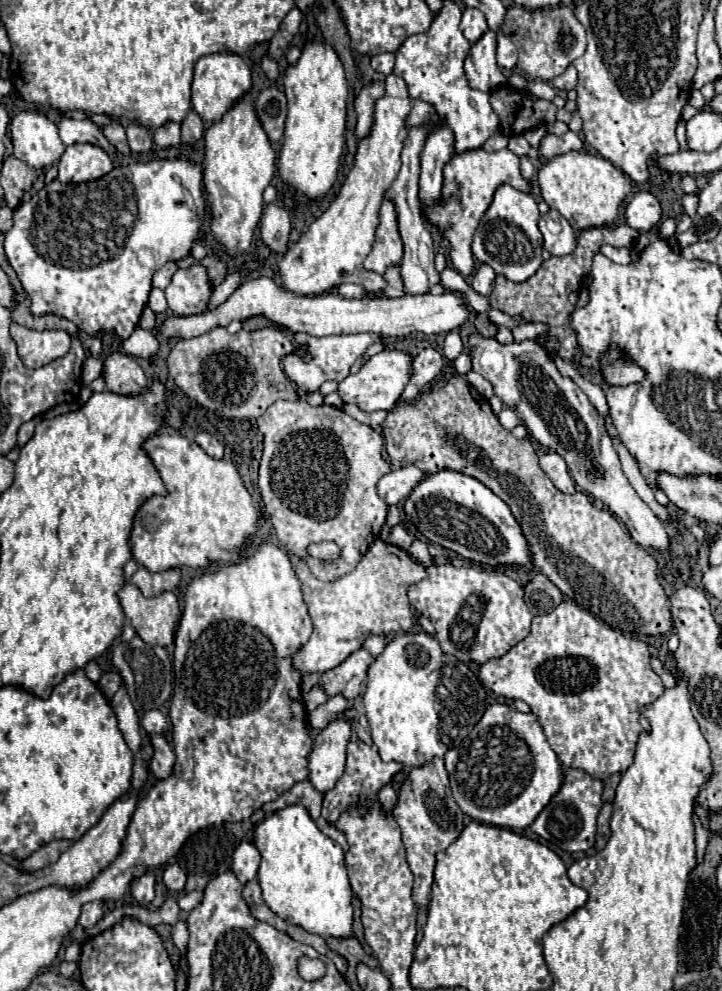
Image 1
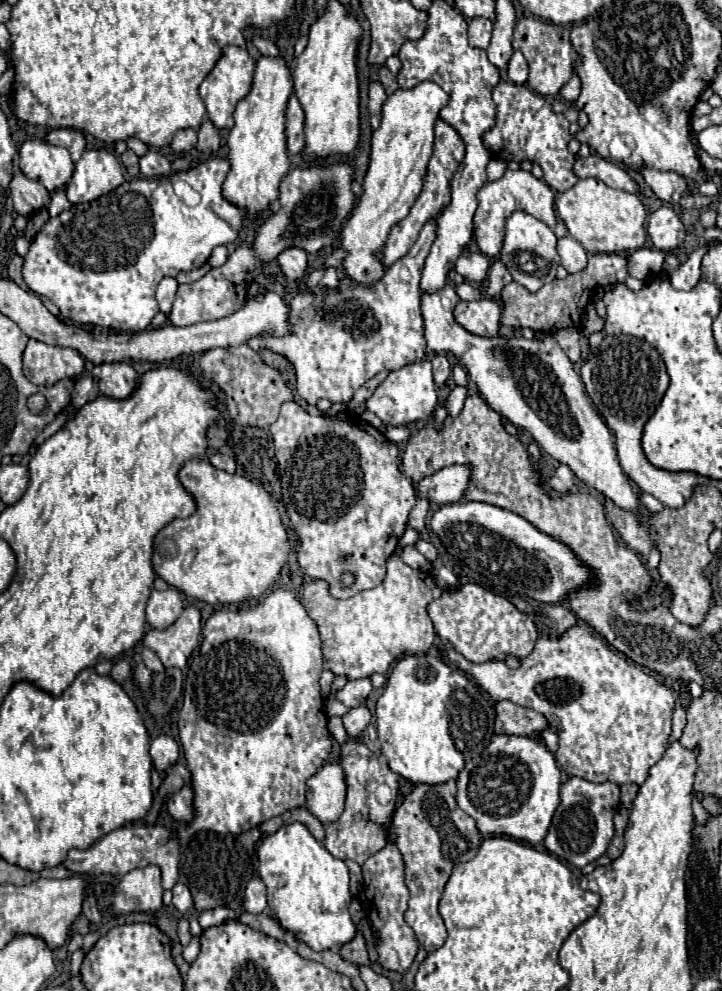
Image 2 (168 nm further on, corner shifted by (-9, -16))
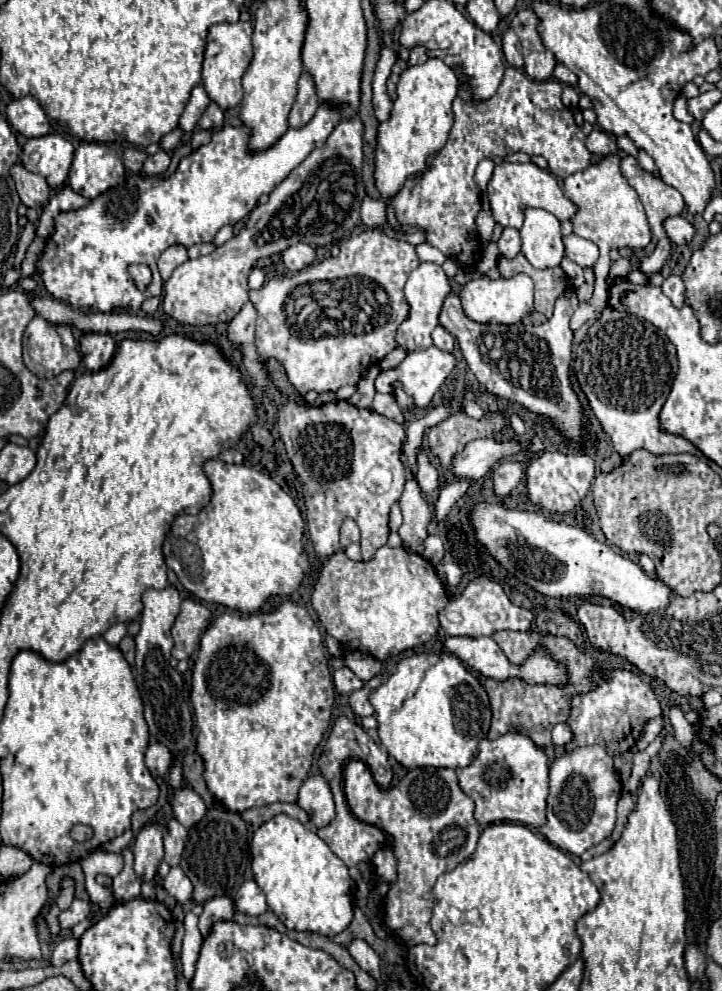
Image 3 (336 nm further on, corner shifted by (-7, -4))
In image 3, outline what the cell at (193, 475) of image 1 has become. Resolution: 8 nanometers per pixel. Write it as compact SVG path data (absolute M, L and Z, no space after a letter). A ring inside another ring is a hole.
M212 458L204 464L204 470L214 488L212 500L196 516L178 516L174 520L164 544L168 568L178 574L180 584L194 596L244 614L258 612L272 596L290 596L300 588L308 570L312 570L308 552L302 544L306 522L292 496L288 496L266 472L245 464L227 464L220 458Z

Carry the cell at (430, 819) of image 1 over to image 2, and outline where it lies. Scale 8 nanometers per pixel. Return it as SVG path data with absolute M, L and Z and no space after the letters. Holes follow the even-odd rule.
M448 780L438 786L418 784L394 812L392 830L396 834L396 846L406 864L406 884L410 888L406 922L414 930L420 946L434 952L446 940L446 926L438 912L442 890L454 864L468 862L476 856L480 832L474 818L464 814L456 804L456 780Z

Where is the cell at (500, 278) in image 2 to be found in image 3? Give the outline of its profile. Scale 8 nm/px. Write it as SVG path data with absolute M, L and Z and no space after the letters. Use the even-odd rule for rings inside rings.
M504 228L500 240L498 240L498 248L500 248L500 254L506 256L506 258L514 258L518 252L520 252L520 232L516 228Z

